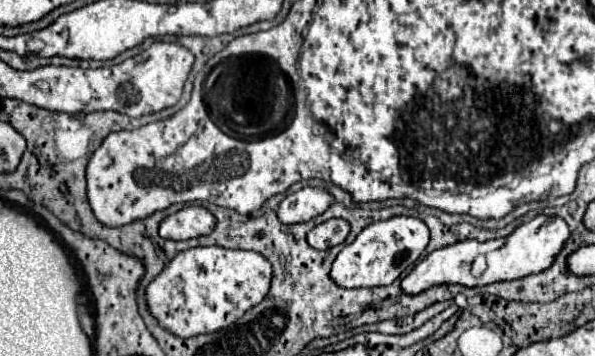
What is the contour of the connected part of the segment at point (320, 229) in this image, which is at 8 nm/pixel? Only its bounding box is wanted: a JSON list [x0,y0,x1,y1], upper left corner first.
[308,218,350,250]

